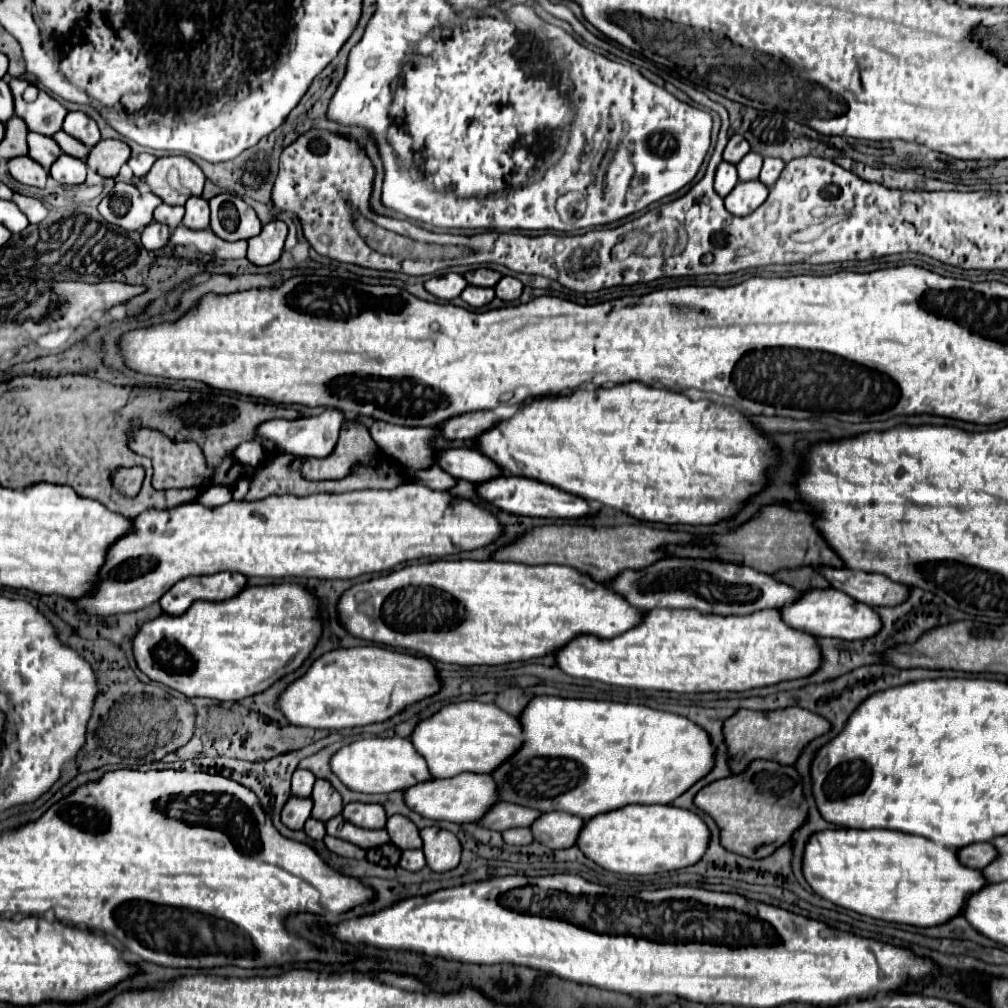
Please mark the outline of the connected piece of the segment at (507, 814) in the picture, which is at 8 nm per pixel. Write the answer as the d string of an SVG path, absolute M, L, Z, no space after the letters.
M499 803L479 823L489 829L495 829L495 831L505 831L505 829L513 829L513 827L531 827L535 817L541 817L541 813L537 813L537 809L525 809L525 807L513 805L513 803Z

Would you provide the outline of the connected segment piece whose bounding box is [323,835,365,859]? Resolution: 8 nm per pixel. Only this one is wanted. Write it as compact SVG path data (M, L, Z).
M325 837L325 847L341 857L349 857L349 859L365 859L365 849L353 845L353 843L347 843L343 839L337 839L337 837Z

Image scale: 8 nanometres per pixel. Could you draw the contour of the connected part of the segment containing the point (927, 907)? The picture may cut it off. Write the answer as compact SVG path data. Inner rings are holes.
M827 829L815 833L805 847L803 873L817 895L839 907L851 909L859 915L869 915L873 919L913 927L935 927L951 921L961 915L961 909L965 909L965 895L969 897L969 893L977 893L977 889L987 883L979 869L969 869L957 861L957 851L919 835L889 829Z

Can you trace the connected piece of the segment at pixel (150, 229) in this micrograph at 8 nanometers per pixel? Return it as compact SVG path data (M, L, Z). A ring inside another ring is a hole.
M157 221L149 223L149 225L145 227L145 231L141 233L143 247L149 249L149 251L157 251L157 249L165 247L167 241L169 241L169 237L171 237L171 229L169 229L167 225L157 223Z

